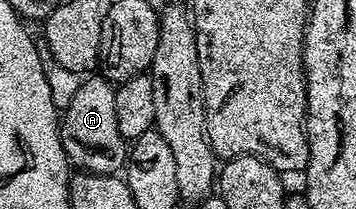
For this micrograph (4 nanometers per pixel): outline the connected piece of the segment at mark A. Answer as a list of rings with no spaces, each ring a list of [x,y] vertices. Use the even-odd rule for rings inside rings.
[[[91,75],[83,79],[80,90],[76,90],[76,95],[72,98],[72,103],[61,113],[62,145],[66,157],[75,169],[105,176],[113,176],[125,169],[128,142],[120,134],[120,126],[116,126],[114,90],[115,85],[103,80],[101,75]]]

